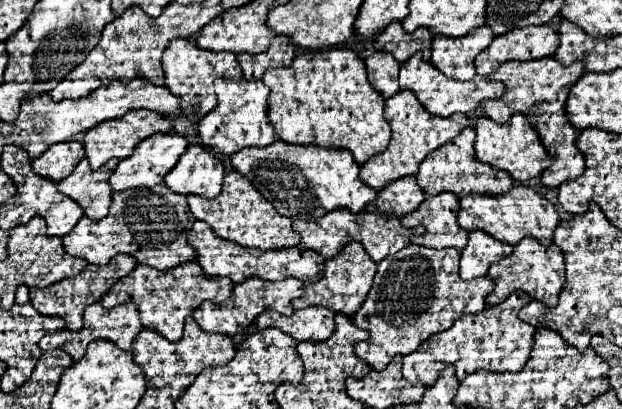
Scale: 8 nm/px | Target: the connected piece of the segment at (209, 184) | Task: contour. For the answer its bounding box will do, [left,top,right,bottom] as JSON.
[164,144,224,198]

